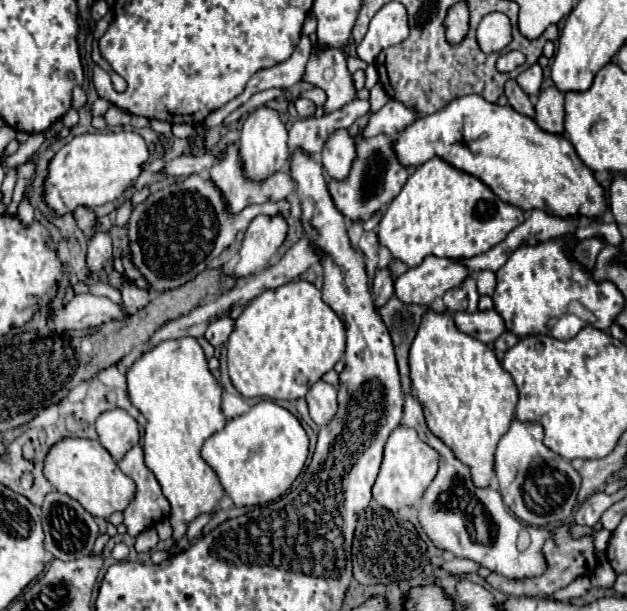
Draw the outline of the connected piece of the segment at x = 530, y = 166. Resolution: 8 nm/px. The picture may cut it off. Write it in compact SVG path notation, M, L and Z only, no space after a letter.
M478 94L456 98L432 116L420 116L398 134L394 150L408 168L440 156L454 168L480 178L502 202L520 210L542 210L558 218L578 214L600 218L608 210L604 188L580 162L564 134L544 132L532 118L518 114L512 106L490 104Z

